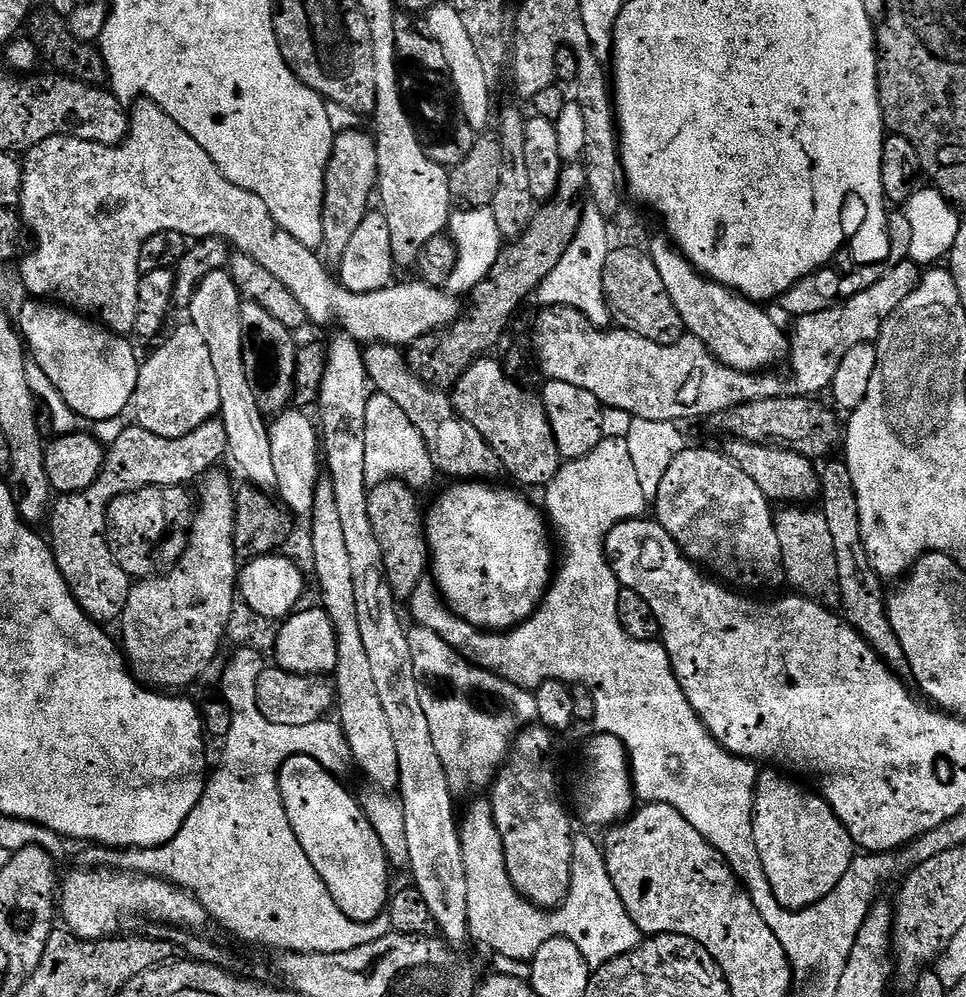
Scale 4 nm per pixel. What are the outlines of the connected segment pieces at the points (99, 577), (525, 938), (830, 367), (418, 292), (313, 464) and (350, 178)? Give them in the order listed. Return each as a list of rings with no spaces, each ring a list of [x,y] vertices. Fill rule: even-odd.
[[[217,418],[207,420],[198,430],[186,434],[182,438],[162,438],[158,434],[150,434],[150,430],[139,426],[124,428],[116,436],[116,441],[106,448],[104,465],[100,471],[100,477],[88,487],[85,492],[70,492],[55,497],[50,508],[50,521],[52,520],[52,536],[50,535],[50,547],[58,570],[66,582],[66,586],[74,594],[80,609],[95,620],[101,626],[119,621],[124,607],[128,601],[128,595],[134,583],[131,576],[118,566],[114,554],[108,545],[106,535],[106,518],[108,517],[108,503],[127,492],[137,492],[143,488],[178,488],[191,485],[199,481],[207,472],[213,471],[216,464],[228,455],[228,443],[226,442],[226,426]]]
[[[476,798],[468,805],[468,813],[463,813],[460,825],[460,841],[462,842],[462,858],[466,866],[466,902],[468,903],[468,935],[474,941],[485,944],[497,952],[492,964],[493,971],[501,976],[531,981],[532,966],[529,961],[534,954],[550,938],[565,936],[578,950],[582,950],[582,958],[586,958],[589,969],[595,970],[606,966],[614,958],[632,952],[640,947],[642,934],[638,926],[630,918],[626,906],[622,906],[622,898],[614,890],[614,882],[610,882],[608,873],[608,857],[605,849],[600,848],[588,836],[577,835],[572,842],[572,877],[570,890],[563,904],[558,908],[545,910],[537,908],[528,901],[510,882],[510,874],[506,870],[506,854],[502,846],[502,838],[498,834],[498,826],[492,817],[492,806],[487,799]]]
[[[901,260],[893,263],[885,271],[882,278],[878,278],[878,282],[874,282],[874,286],[870,286],[866,290],[862,290],[862,294],[854,294],[844,304],[834,306],[830,310],[824,310],[822,314],[814,314],[813,316],[801,316],[795,321],[794,327],[790,332],[790,365],[792,364],[792,384],[797,393],[809,398],[815,397],[816,392],[827,393],[834,382],[834,374],[838,374],[838,365],[841,364],[842,358],[846,358],[846,354],[850,354],[850,350],[854,350],[854,346],[862,346],[863,344],[871,344],[880,338],[880,327],[892,315],[894,310],[898,310],[898,306],[902,306],[902,302],[906,302],[906,298],[910,298],[910,294],[920,284],[922,268],[919,264],[913,264],[911,260]]]
[[[141,98],[131,105],[128,117],[128,137],[125,138],[123,144],[117,144],[116,147],[111,148],[94,142],[78,140],[75,136],[46,138],[46,142],[35,144],[34,147],[28,149],[23,157],[22,167],[24,173],[22,174],[22,190],[20,191],[18,212],[22,217],[23,227],[30,233],[31,239],[32,236],[36,239],[36,249],[28,257],[25,255],[19,261],[19,264],[21,263],[20,280],[24,283],[25,290],[28,291],[27,295],[32,298],[39,298],[44,302],[55,302],[57,305],[75,310],[85,317],[95,318],[104,327],[109,328],[111,332],[117,334],[135,333],[136,319],[138,318],[138,286],[141,278],[138,270],[139,254],[142,252],[143,243],[148,238],[159,232],[168,231],[177,231],[178,234],[191,238],[193,241],[201,240],[207,236],[221,236],[239,255],[254,258],[254,262],[258,262],[258,266],[263,266],[269,274],[274,274],[274,278],[278,278],[278,282],[282,282],[282,286],[286,286],[286,290],[290,290],[290,294],[294,294],[294,298],[298,298],[299,305],[302,306],[302,310],[307,314],[313,325],[315,323],[332,324],[337,320],[344,327],[341,328],[343,335],[352,337],[361,346],[370,344],[407,346],[413,344],[418,338],[435,332],[437,328],[447,328],[455,320],[461,319],[462,304],[461,301],[460,304],[456,301],[459,299],[453,293],[444,288],[433,288],[432,285],[423,282],[415,282],[416,284],[393,282],[387,288],[374,290],[370,294],[358,294],[346,290],[343,284],[333,276],[333,273],[332,276],[328,273],[330,271],[329,265],[313,249],[302,246],[302,242],[298,242],[298,238],[294,238],[294,234],[286,234],[286,230],[282,230],[282,226],[278,226],[278,222],[274,222],[274,214],[270,214],[266,202],[262,202],[262,198],[258,198],[258,194],[250,194],[250,190],[242,190],[242,186],[234,186],[234,182],[230,182],[230,178],[226,178],[222,174],[222,170],[218,170],[218,166],[214,166],[214,158],[210,158],[210,154],[206,154],[206,150],[202,150],[202,146],[198,146],[198,142],[194,142],[194,138],[190,138],[190,134],[186,134],[186,130],[182,130],[182,126],[178,126],[178,122],[174,122],[174,118],[170,118],[170,114],[162,111],[153,100]]]
[[[285,410],[269,423],[268,433],[270,434],[270,455],[274,458],[274,474],[278,478],[275,491],[280,492],[279,503],[283,504],[293,517],[311,517],[316,487],[320,485],[322,479],[322,440],[318,435],[313,417],[311,420],[308,414],[300,410]]]
[[[360,131],[341,132],[337,135],[324,179],[322,252],[327,263],[332,266],[339,265],[340,260],[346,254],[346,246],[350,246],[350,238],[354,238],[358,226],[362,226],[362,218],[368,216],[370,211],[368,203],[371,200],[373,203],[374,193],[377,191],[378,150],[376,141],[369,133],[367,136],[366,133]]]

